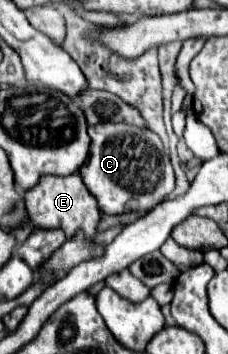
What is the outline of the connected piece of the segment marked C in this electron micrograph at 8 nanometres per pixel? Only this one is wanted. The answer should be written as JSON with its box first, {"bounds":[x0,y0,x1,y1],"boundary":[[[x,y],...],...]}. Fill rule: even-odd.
{"bounds":[81,124,175,214],"boundary":[[[97,124],[89,128],[91,150],[89,160],[81,166],[81,178],[89,192],[97,198],[101,212],[127,214],[151,212],[175,188],[175,174],[169,154],[161,138],[147,130],[129,124]]]}

